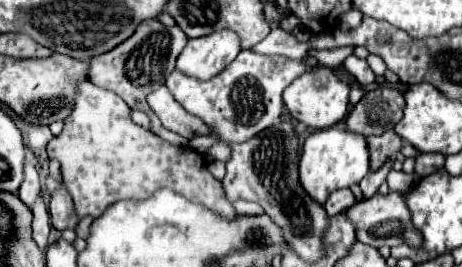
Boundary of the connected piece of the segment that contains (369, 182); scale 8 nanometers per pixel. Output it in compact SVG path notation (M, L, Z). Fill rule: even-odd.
M386 160L384 162L384 166L380 168L380 170L376 170L376 172L370 172L366 178L362 178L362 182L360 182L360 188L362 188L362 192L364 192L364 196L366 198L370 198L370 196L374 196L376 194L376 190L380 188L380 184L386 180L386 176L388 176L388 172L392 170L392 160Z

